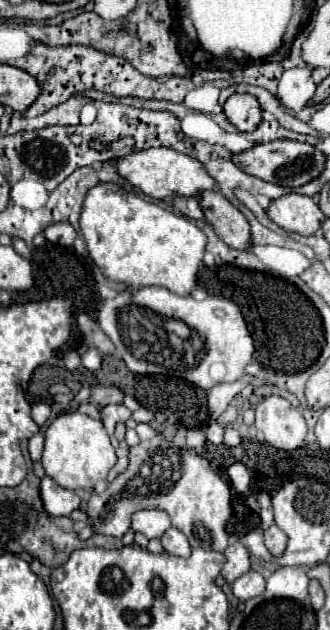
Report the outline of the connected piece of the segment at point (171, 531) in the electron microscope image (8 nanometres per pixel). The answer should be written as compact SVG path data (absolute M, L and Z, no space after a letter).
M168 528L164 532L164 536L160 538L162 542L162 548L168 552L168 554L174 554L174 556L188 556L190 554L190 546L188 546L188 540L184 538L184 534L180 534L180 530L176 528Z

